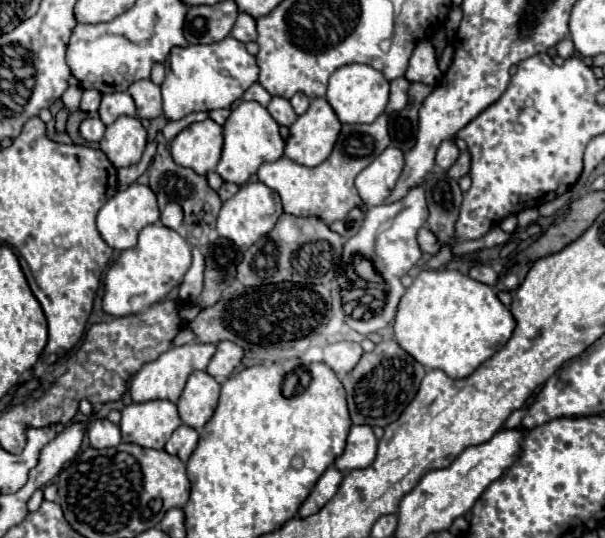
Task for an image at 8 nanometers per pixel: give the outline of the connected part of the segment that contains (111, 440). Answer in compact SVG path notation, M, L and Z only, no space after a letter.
M95 419L89 429L87 429L89 441L95 449L105 449L105 447L117 447L121 443L121 431L119 425L111 423L109 419Z

